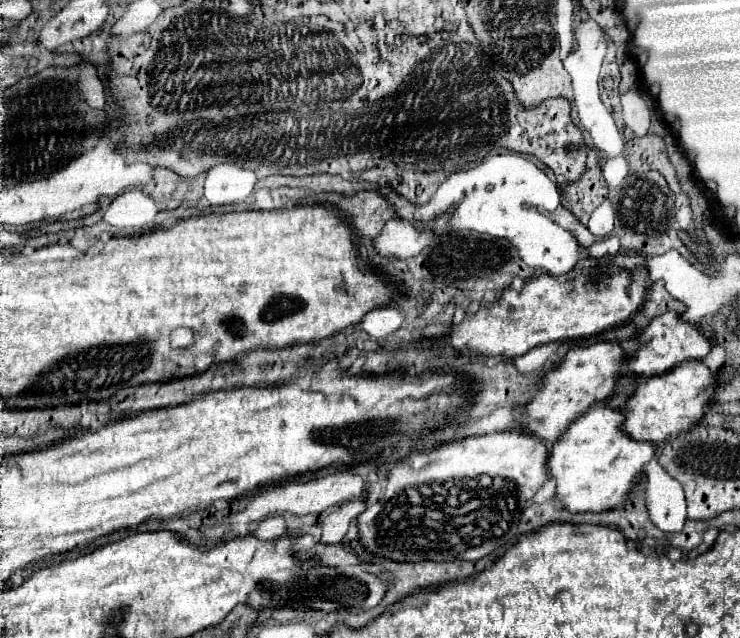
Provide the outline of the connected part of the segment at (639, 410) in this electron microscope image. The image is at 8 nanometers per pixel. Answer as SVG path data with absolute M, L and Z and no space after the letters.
M684 361L662 375L654 375L646 381L642 379L628 397L626 405L620 409L624 415L620 429L636 441L648 441L654 445L662 443L668 435L690 429L704 415L704 409L716 391L716 379L718 375L712 373L702 361Z

